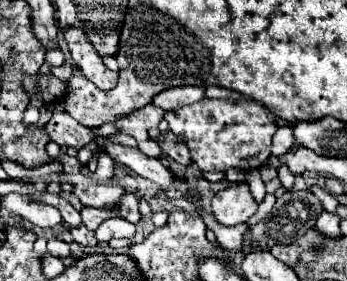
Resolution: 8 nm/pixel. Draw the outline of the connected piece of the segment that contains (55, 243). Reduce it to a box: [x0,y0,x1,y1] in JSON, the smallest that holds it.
[47,236,71,258]

